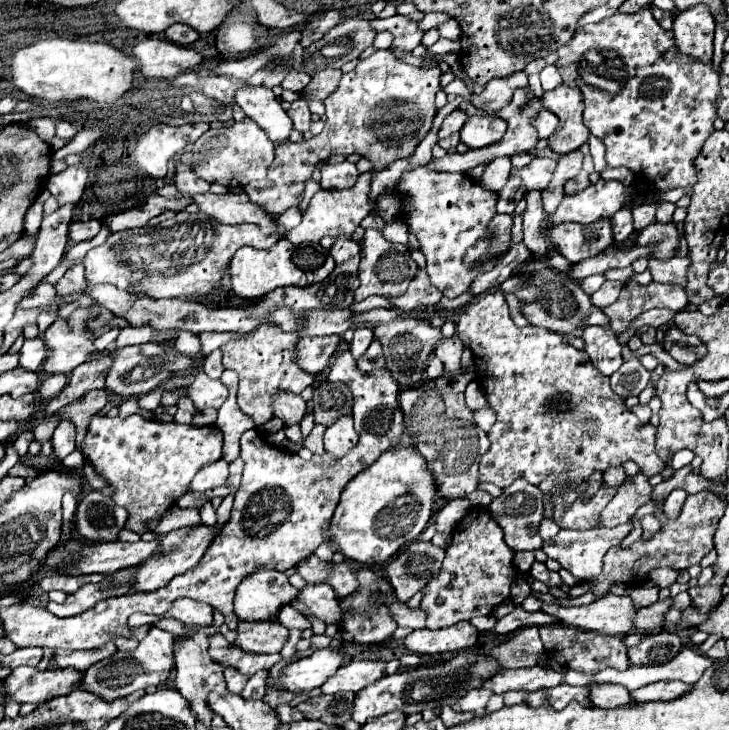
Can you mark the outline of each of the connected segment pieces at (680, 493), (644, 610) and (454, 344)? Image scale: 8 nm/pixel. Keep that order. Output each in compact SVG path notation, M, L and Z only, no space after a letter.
M673 489L669 493L669 497L665 499L663 503L663 511L667 517L677 517L679 515L679 509L683 507L683 501L687 497L687 491L685 489Z
M665 599L665 601L659 601L651 607L639 607L635 611L635 629L641 629L641 631L649 631L649 633L655 633L655 631L661 631L661 623L663 623L663 613L669 609L671 605L671 599Z
M451 337L451 339L443 339L437 345L435 355L443 361L445 369L459 369L459 365L461 365L461 351L463 351L463 343L457 337Z

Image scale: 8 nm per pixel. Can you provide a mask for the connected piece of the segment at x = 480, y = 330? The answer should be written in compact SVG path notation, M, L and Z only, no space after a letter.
M487 291L477 295L469 307L459 313L457 337L469 341L469 349L475 357L475 375L483 387L489 407L497 413L497 421L487 433L491 449L479 461L479 479L495 483L497 487L511 485L513 479L523 477L525 481L539 485L545 475L569 471L569 479L579 483L589 479L593 471L605 471L611 465L635 461L641 473L653 477L667 467L655 451L655 427L639 427L639 419L625 407L625 399L609 387L609 377L595 371L587 353L575 349L557 333L541 327L519 329L511 315L501 291Z

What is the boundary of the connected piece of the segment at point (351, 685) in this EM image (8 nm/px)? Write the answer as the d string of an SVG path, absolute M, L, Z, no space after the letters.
M352 660L351 663L339 667L339 671L323 683L321 693L333 695L339 691L361 691L371 685L379 677L385 675L385 661Z

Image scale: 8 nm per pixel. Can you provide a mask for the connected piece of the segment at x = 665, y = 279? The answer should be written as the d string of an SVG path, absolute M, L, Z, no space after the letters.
M687 257L683 259L649 259L649 271L653 275L653 281L659 283L677 283L685 285L685 273L687 273Z

